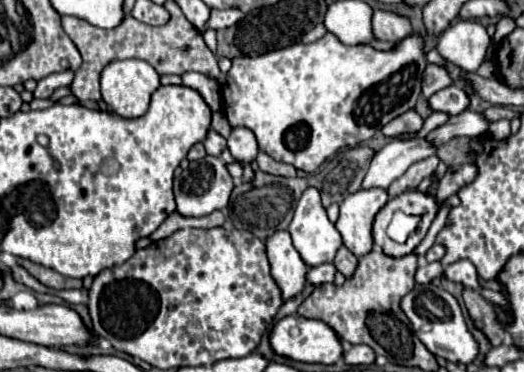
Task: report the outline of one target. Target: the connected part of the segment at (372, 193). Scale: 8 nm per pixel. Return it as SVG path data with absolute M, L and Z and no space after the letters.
M372 187L370 191L360 189L342 201L336 229L340 231L344 245L356 257L372 251L372 221L386 201L388 191L380 187Z

